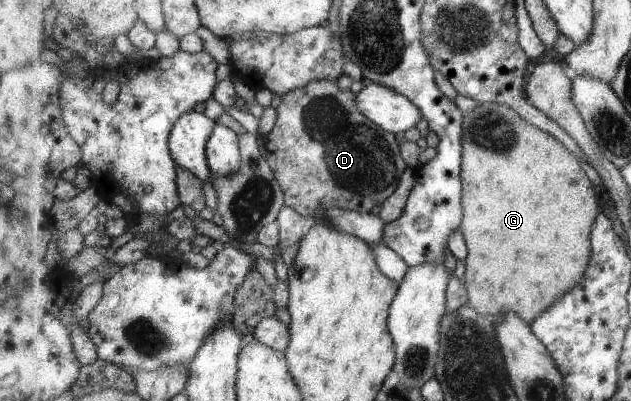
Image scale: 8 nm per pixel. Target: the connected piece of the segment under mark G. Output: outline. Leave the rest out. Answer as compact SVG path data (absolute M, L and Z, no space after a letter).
M479 103L463 116L463 221L459 226L465 234L469 255L465 260L466 284L468 290L469 307L481 315L498 318L502 313L512 311L519 314L531 324L541 314L555 304L557 298L563 297L583 281L593 253L591 234L600 210L600 195L596 192L592 180L588 178L586 170L578 162L575 154L559 139L548 131L542 130L535 124L528 122L509 106L496 103Z

